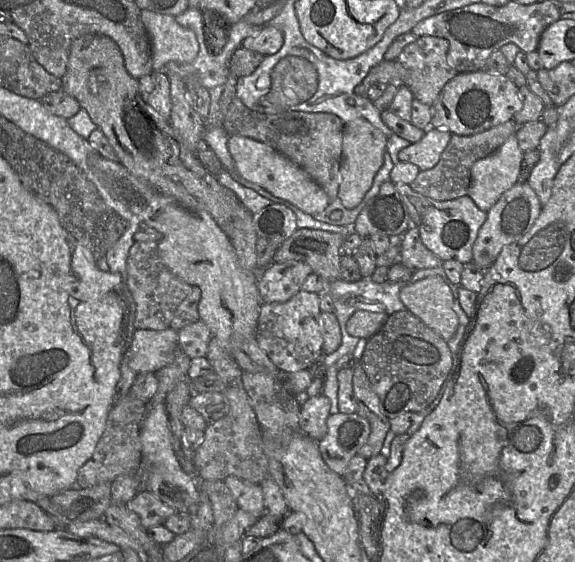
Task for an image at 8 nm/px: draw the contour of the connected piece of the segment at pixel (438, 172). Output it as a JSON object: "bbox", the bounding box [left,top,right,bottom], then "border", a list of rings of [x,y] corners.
{"bbox":[409,120,518,201],"border":[[[509,120],[473,135],[452,134],[437,164],[431,169],[420,171],[409,184],[410,188],[436,201],[453,200],[467,195],[473,164],[495,152],[517,128],[518,125]]]}

